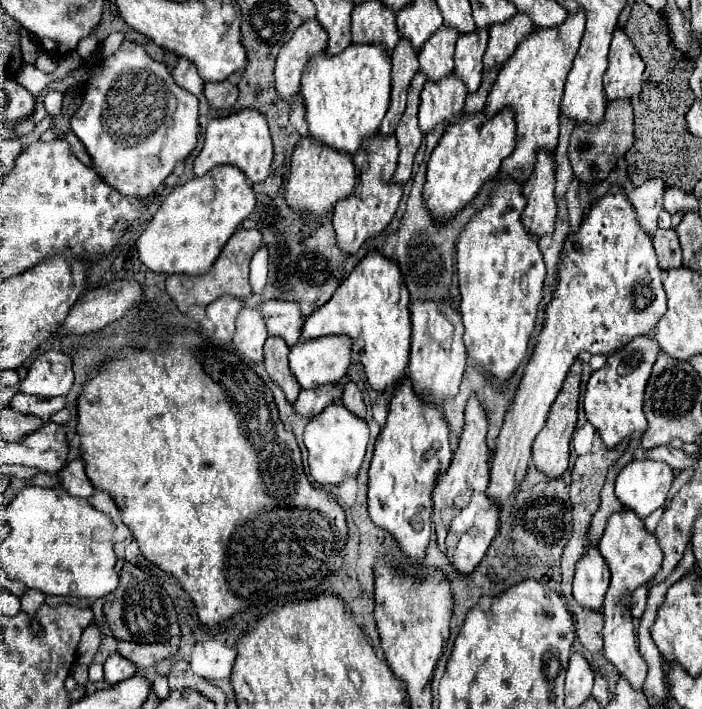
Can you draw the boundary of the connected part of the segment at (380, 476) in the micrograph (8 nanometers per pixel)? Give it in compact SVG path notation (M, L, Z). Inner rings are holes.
M408 379L400 383L390 399L386 427L382 429L368 471L368 515L372 523L390 533L412 565L424 565L432 535L432 493L438 477L452 461L450 431L440 407L420 407L408 391Z

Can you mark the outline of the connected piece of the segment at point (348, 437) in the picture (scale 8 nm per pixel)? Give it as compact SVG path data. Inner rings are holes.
M332 403L306 425L304 445L308 449L308 467L312 479L320 485L338 485L344 475L356 475L362 465L368 445L368 425L364 419L348 413L342 403Z

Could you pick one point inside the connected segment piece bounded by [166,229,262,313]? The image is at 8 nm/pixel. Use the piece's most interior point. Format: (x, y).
(229, 275)

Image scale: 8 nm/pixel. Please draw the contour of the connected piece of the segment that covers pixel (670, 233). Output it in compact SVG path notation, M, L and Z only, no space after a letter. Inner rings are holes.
M658 229L652 237L652 243L654 243L658 265L662 271L670 271L682 265L682 251L674 229Z

